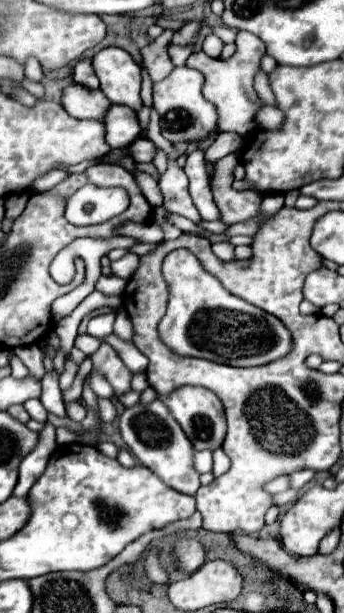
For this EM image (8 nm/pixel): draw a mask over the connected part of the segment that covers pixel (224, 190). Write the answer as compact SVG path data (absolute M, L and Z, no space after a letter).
M228 155L214 163L212 173L212 193L217 207L220 209L221 221L224 223L240 223L258 213L260 193L246 193L232 189L232 173L240 163L240 155Z

